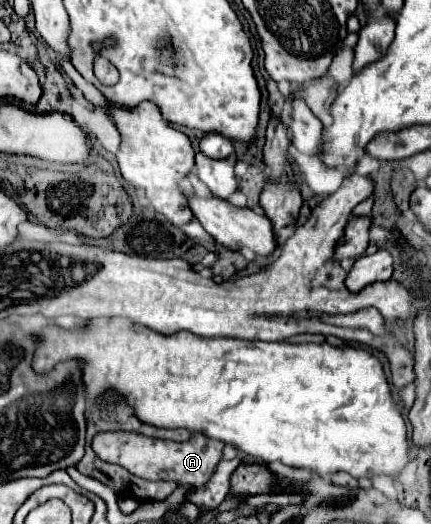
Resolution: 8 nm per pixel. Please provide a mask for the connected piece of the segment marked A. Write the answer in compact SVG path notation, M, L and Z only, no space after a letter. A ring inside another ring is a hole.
M101 432L93 438L95 454L111 464L119 464L127 468L131 474L145 478L145 480L175 480L181 486L191 484L195 488L203 486L211 474L215 472L217 462L221 460L223 442L215 442L205 438L203 434L193 434L187 442L173 442L173 440L157 440L149 436L141 436L137 432Z

